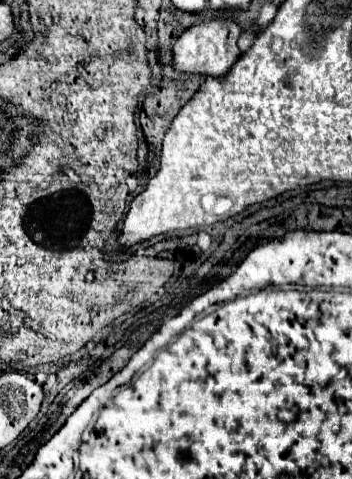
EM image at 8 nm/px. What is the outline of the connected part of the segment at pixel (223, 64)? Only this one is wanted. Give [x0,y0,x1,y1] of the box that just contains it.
[172,19,242,79]

